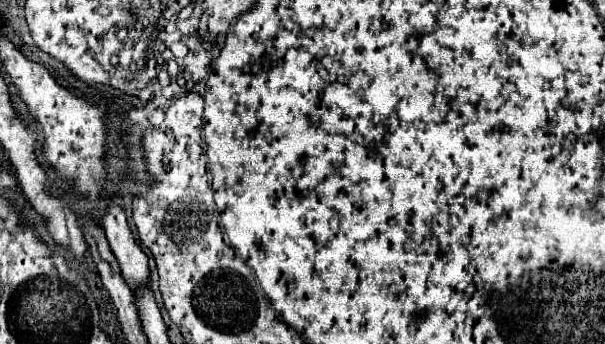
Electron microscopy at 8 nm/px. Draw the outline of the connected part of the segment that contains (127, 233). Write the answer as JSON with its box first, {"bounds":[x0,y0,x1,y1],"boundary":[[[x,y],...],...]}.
{"bounds":[103,204,151,290],"boundary":[[[111,204],[107,216],[103,218],[103,230],[107,236],[107,242],[119,262],[121,274],[131,290],[149,286],[151,282],[151,272],[147,264],[147,254],[141,250],[141,246],[135,242],[127,220],[125,212],[117,206]]]}

